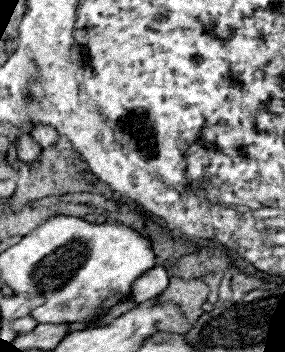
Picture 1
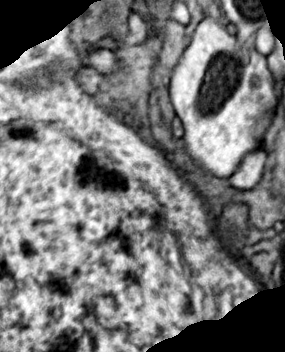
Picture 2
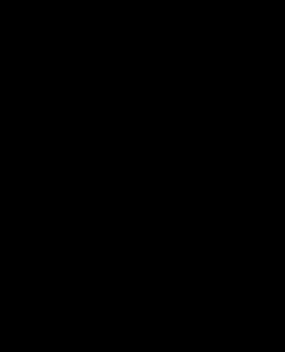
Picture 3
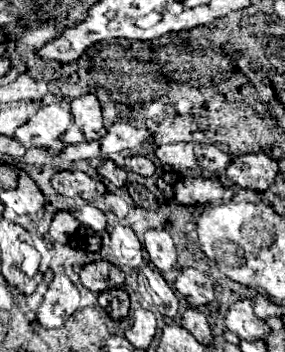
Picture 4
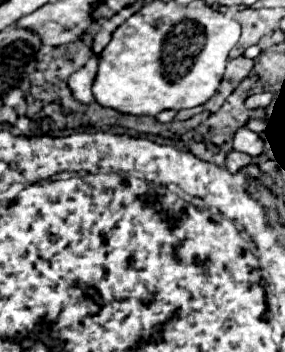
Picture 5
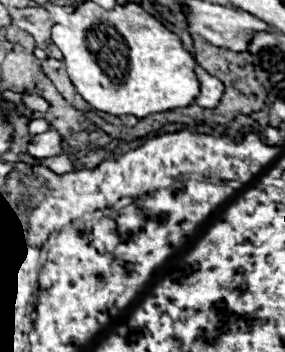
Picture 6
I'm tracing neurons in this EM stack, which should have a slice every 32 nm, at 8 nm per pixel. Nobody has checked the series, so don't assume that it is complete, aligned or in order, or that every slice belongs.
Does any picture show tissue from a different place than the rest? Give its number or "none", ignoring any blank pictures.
4

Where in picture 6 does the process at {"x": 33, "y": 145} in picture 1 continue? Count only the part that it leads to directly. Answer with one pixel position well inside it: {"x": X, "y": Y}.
{"x": 46, "y": 144}

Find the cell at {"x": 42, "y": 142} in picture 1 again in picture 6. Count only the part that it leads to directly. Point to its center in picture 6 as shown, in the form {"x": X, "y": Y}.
{"x": 60, "y": 165}

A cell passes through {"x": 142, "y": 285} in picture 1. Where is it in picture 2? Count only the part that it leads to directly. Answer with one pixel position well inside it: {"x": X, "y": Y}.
{"x": 252, "y": 170}

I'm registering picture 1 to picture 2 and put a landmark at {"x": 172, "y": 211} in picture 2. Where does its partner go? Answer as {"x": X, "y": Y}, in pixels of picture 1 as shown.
{"x": 186, "y": 204}

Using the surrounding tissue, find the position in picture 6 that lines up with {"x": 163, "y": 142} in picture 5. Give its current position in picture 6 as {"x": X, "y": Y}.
{"x": 133, "y": 149}

